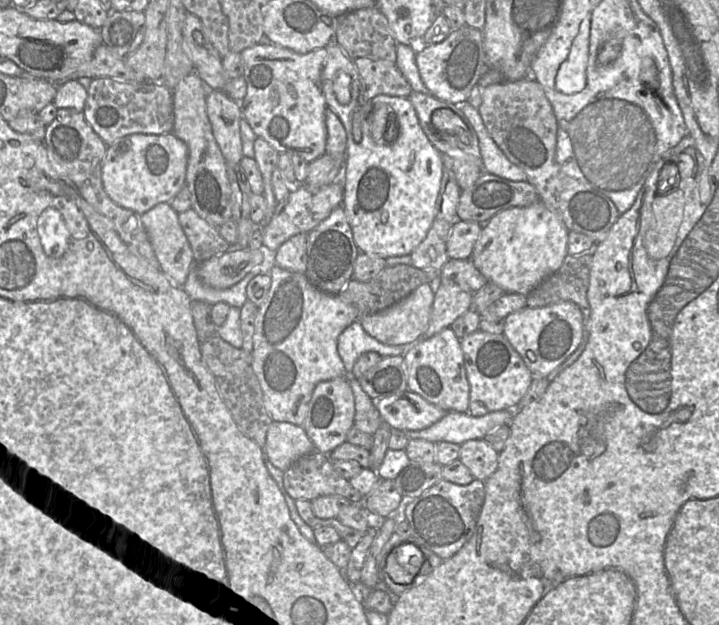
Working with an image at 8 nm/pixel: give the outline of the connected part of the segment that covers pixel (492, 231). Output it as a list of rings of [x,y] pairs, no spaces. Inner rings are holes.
[[[538,200],[526,207],[502,210],[485,222],[469,259],[488,283],[499,286],[506,293],[527,295],[546,277],[560,268],[568,255],[568,234],[569,230],[563,221]]]

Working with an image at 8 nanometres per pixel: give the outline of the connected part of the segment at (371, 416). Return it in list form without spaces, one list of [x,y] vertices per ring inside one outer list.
[[[349,377],[348,380],[355,397],[355,421],[354,427],[364,433],[373,434],[382,424],[383,420],[379,411],[370,398],[362,389],[359,379]]]

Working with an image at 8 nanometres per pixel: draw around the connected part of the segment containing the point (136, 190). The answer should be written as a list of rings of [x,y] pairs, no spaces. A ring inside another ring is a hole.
[[[172,132],[157,135],[136,133],[124,136],[119,140],[117,140],[116,142],[114,142],[113,144],[107,146],[107,150],[101,167],[101,179],[104,190],[107,193],[107,195],[119,206],[132,210],[139,214],[143,214],[159,203],[170,202],[170,200],[185,186],[188,156],[189,156],[188,146],[184,141],[176,137]]]

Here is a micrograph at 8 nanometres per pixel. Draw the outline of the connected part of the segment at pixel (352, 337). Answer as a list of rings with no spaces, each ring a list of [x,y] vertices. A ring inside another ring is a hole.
[[[359,319],[351,323],[338,338],[338,353],[348,373],[360,355],[367,351],[375,351],[382,357],[403,355],[414,344],[387,345],[370,336],[362,327]]]

